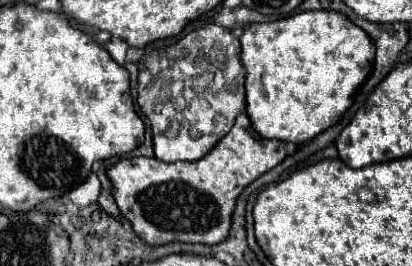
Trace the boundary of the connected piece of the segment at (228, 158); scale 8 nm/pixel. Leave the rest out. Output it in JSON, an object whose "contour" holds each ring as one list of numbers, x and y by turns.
{"contour":[[239,114,235,120,235,126,227,132,225,138,221,138,213,150,205,154,201,160,193,162,161,162,157,158,123,158,117,164,113,164,107,170,107,178,113,186,113,198,121,210,121,216,125,216,135,234,145,240,151,246,161,246,169,242,189,242,189,244,219,244,229,236,231,228,231,214,235,208,237,196,243,192,243,188,277,166,287,154,283,148,283,142,279,140,265,140,255,138,249,130,251,122,245,114]]}

